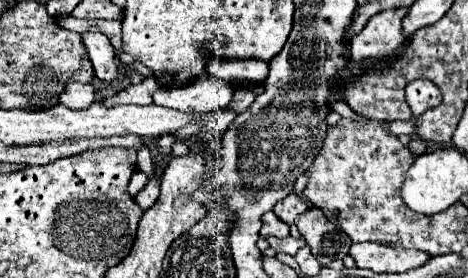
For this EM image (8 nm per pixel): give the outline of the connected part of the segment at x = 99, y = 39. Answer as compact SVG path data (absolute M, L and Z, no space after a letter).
M88 32L82 34L84 46L88 50L88 56L94 66L94 74L102 82L116 82L118 80L118 64L116 64L116 52L110 44L110 40L100 32Z

